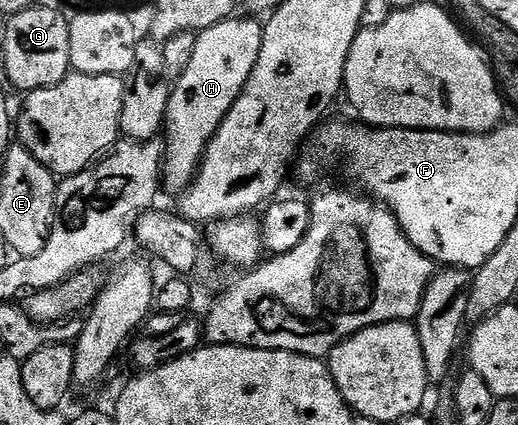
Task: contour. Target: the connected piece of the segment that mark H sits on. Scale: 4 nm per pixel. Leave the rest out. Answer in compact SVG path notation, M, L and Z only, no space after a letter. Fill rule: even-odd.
M241 16L228 17L209 29L200 30L191 60L172 82L163 126L165 162L161 165L161 184L164 192L180 195L192 185L201 167L205 148L219 131L235 99L239 99L247 79L251 79L255 59L259 59L263 25L252 16Z

